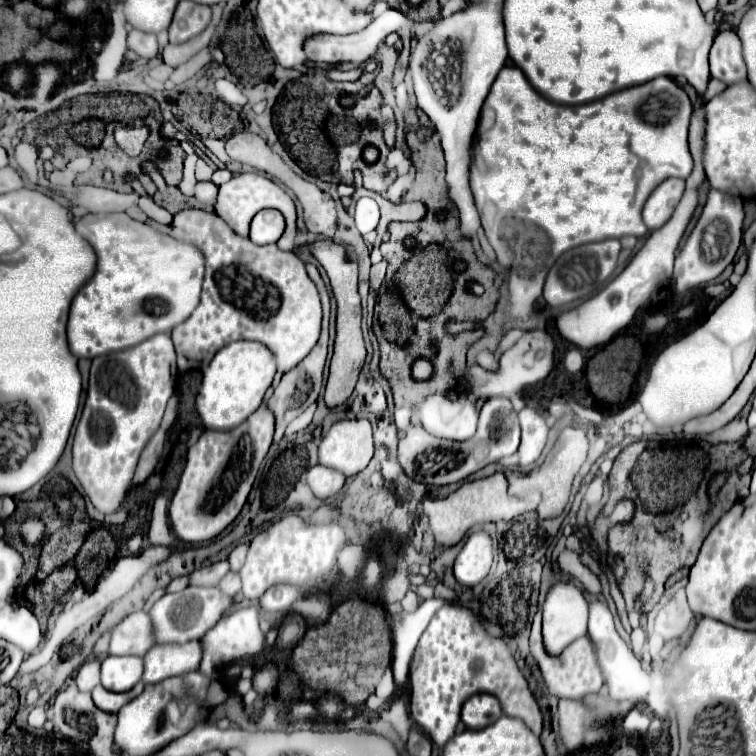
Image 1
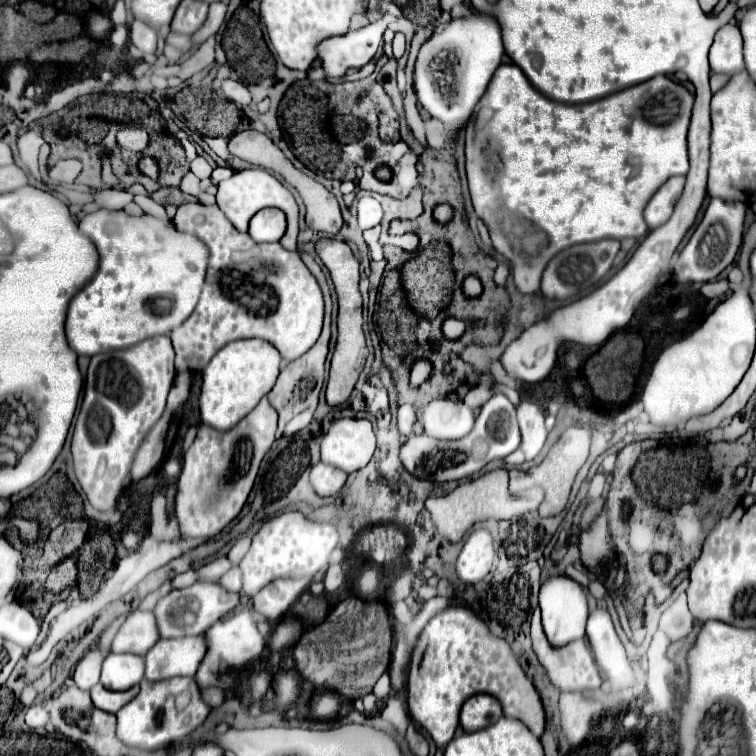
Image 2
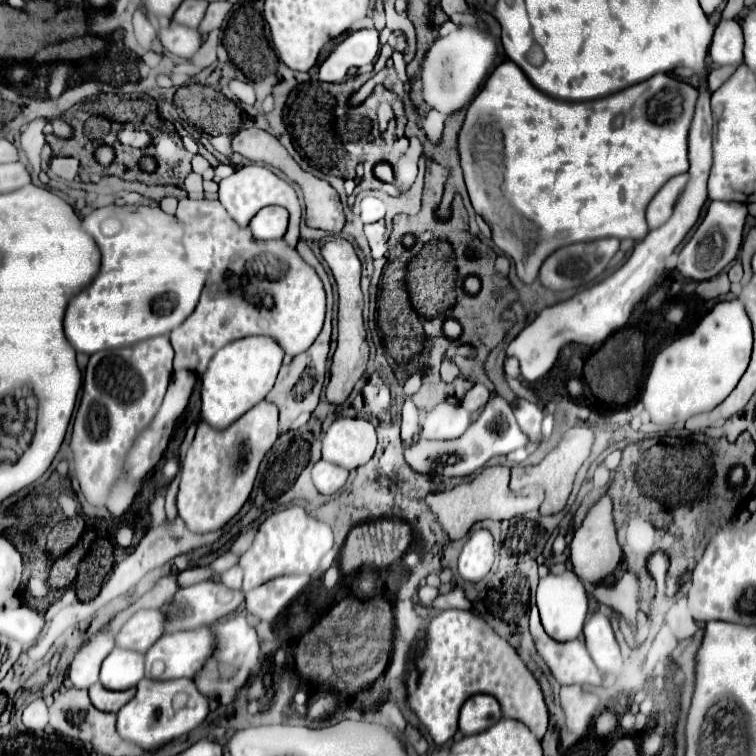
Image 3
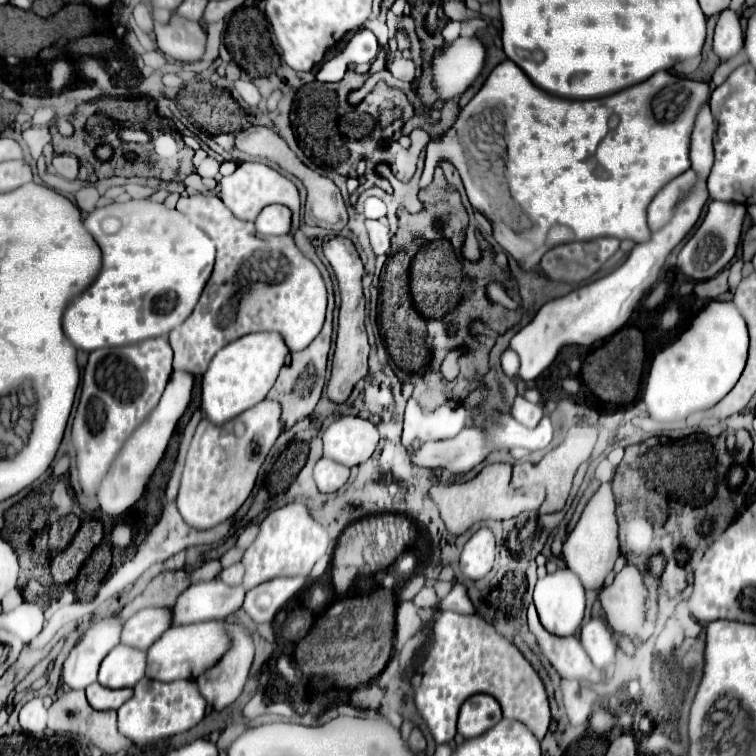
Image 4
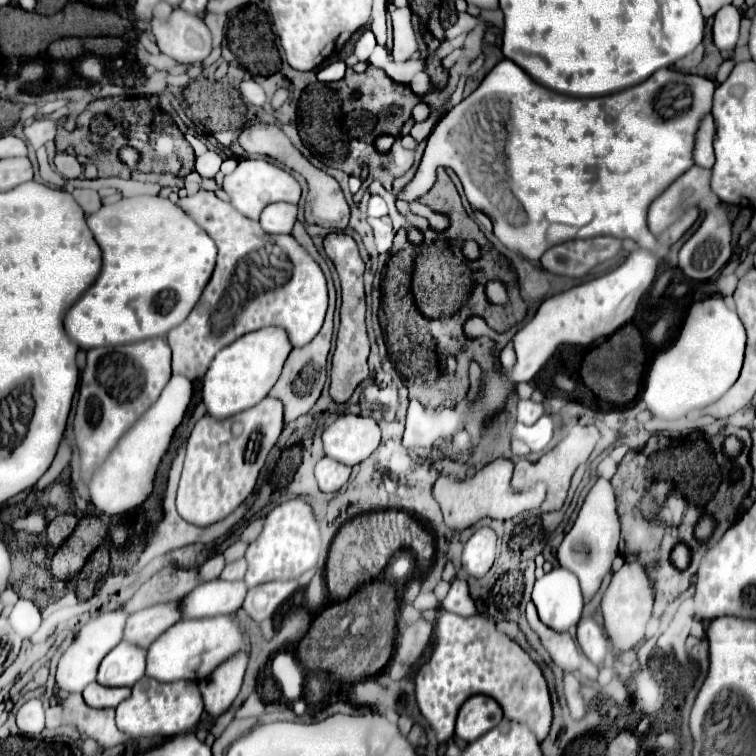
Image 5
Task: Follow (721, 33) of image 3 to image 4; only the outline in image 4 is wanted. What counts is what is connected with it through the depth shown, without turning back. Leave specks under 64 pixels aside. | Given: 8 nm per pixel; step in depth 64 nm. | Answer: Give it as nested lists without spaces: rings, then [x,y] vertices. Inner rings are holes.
[[[726,8],[720,12],[720,18],[714,28],[714,52],[720,56],[720,60],[728,60],[744,46],[742,26],[740,18],[734,10]]]

